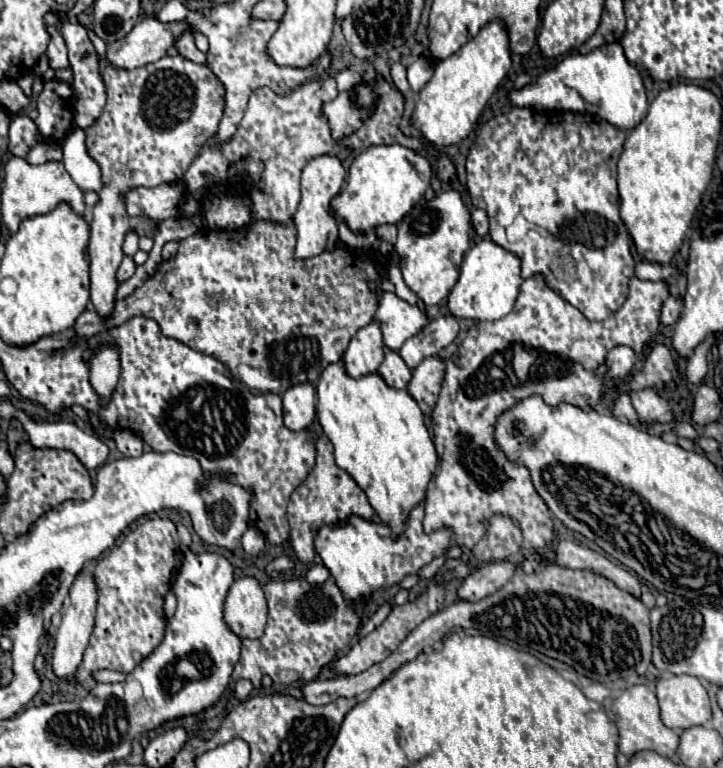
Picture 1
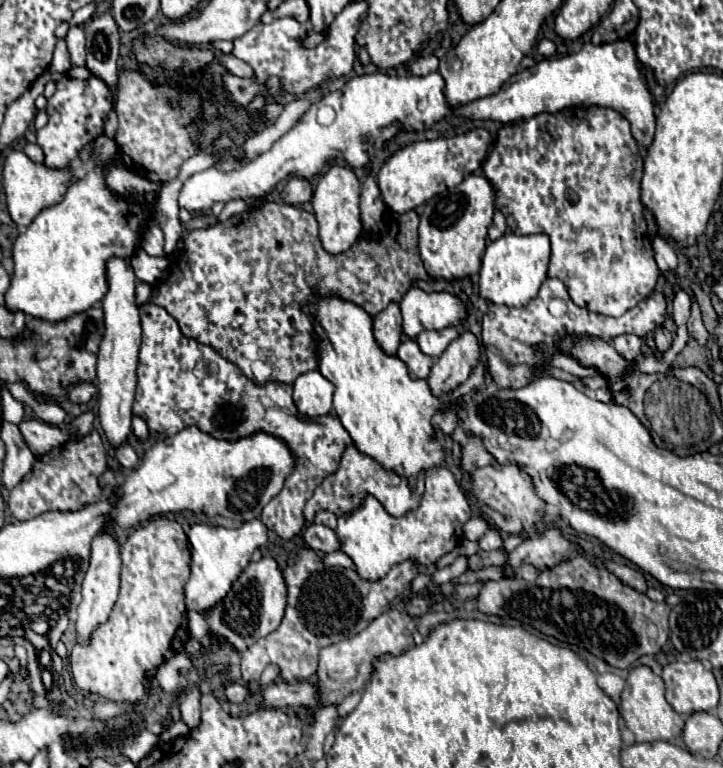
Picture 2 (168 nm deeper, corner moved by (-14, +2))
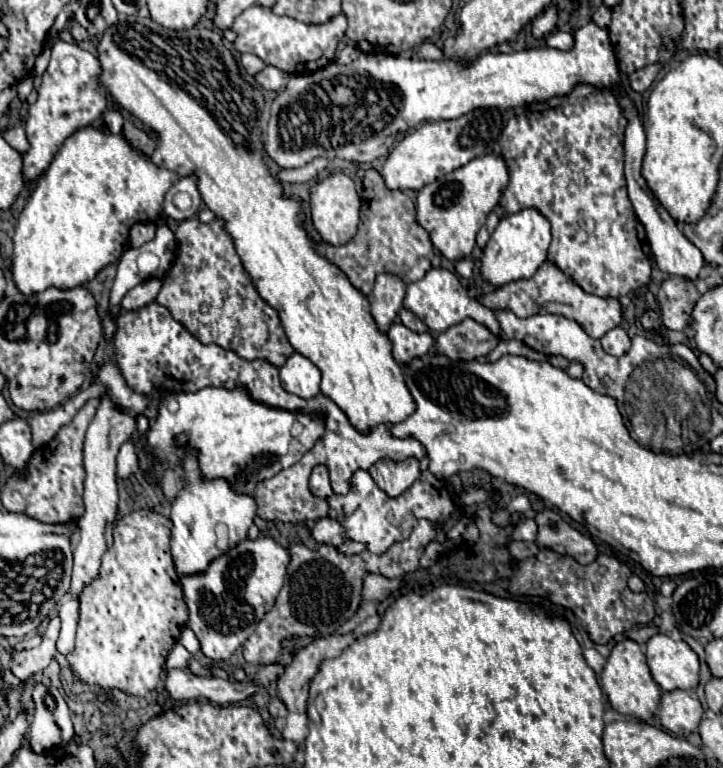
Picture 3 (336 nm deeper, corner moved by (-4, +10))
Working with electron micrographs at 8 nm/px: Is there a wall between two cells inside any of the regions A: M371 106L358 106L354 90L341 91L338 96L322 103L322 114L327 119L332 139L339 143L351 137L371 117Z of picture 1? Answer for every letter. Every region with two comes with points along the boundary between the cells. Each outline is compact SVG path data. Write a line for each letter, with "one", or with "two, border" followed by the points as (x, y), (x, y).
A: one

